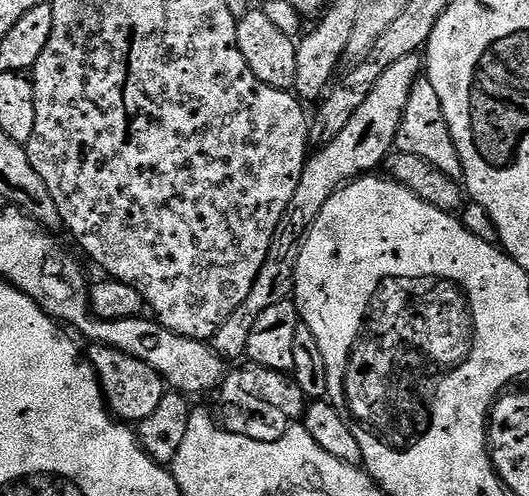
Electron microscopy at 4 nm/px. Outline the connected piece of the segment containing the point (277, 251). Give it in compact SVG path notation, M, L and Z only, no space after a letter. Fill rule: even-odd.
M417 54L406 55L406 59L398 59L391 67L386 67L386 72L374 83L374 91L366 95L362 107L354 111L350 123L342 127L338 139L334 143L326 143L304 162L302 179L298 179L298 191L294 191L294 199L290 199L290 207L286 207L286 215L276 228L274 239L270 243L270 251L266 255L266 263L262 263L262 271L258 271L258 279L254 279L254 287L250 295L218 327L218 331L210 339L212 350L224 358L225 362L236 363L239 357L243 358L248 351L250 343L250 330L258 320L258 315L266 311L266 307L274 307L274 303L282 303L293 296L295 287L295 263L299 257L301 242L312 224L318 219L322 207L345 185L353 182L358 177L371 174L379 170L393 152L398 127L402 123L402 115L406 111L406 99L410 99L410 87L422 76L422 61Z

